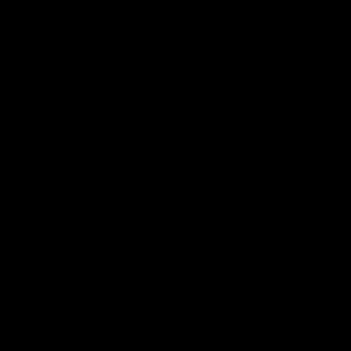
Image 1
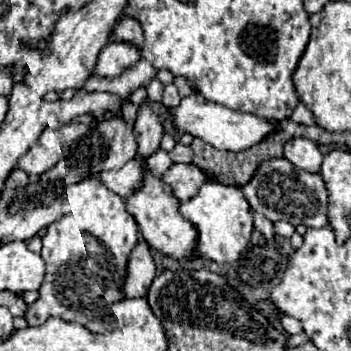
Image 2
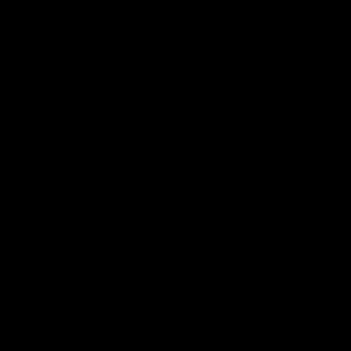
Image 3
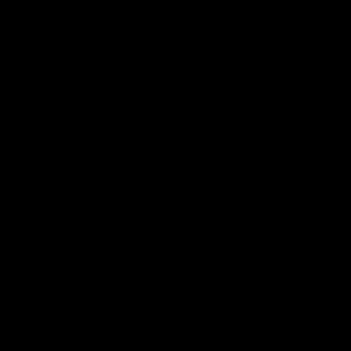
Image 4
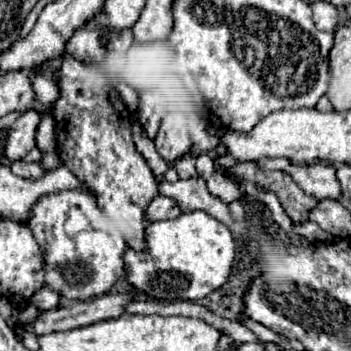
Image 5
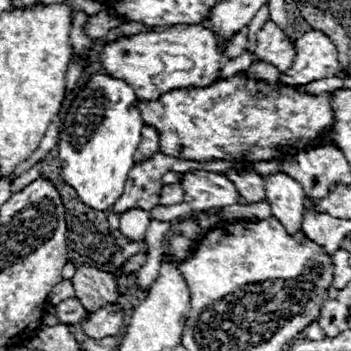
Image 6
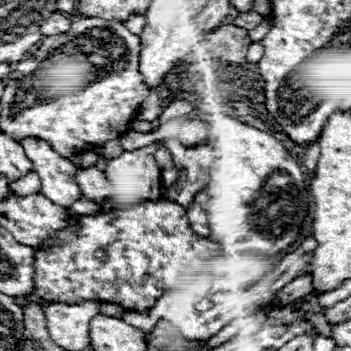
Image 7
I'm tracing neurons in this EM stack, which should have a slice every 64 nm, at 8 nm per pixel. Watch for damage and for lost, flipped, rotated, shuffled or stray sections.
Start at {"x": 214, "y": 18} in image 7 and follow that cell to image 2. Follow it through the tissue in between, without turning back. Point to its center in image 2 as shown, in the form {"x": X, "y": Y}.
{"x": 303, "y": 153}

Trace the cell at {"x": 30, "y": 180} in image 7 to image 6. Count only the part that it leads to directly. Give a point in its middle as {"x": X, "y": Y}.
{"x": 341, "y": 202}

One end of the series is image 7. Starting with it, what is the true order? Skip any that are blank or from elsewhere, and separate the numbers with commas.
7, 6, 5, 2

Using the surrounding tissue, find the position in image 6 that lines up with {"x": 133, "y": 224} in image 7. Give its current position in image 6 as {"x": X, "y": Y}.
{"x": 223, "y": 148}

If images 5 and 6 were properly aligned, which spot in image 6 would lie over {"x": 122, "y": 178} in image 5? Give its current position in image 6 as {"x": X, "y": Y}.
{"x": 189, "y": 130}

